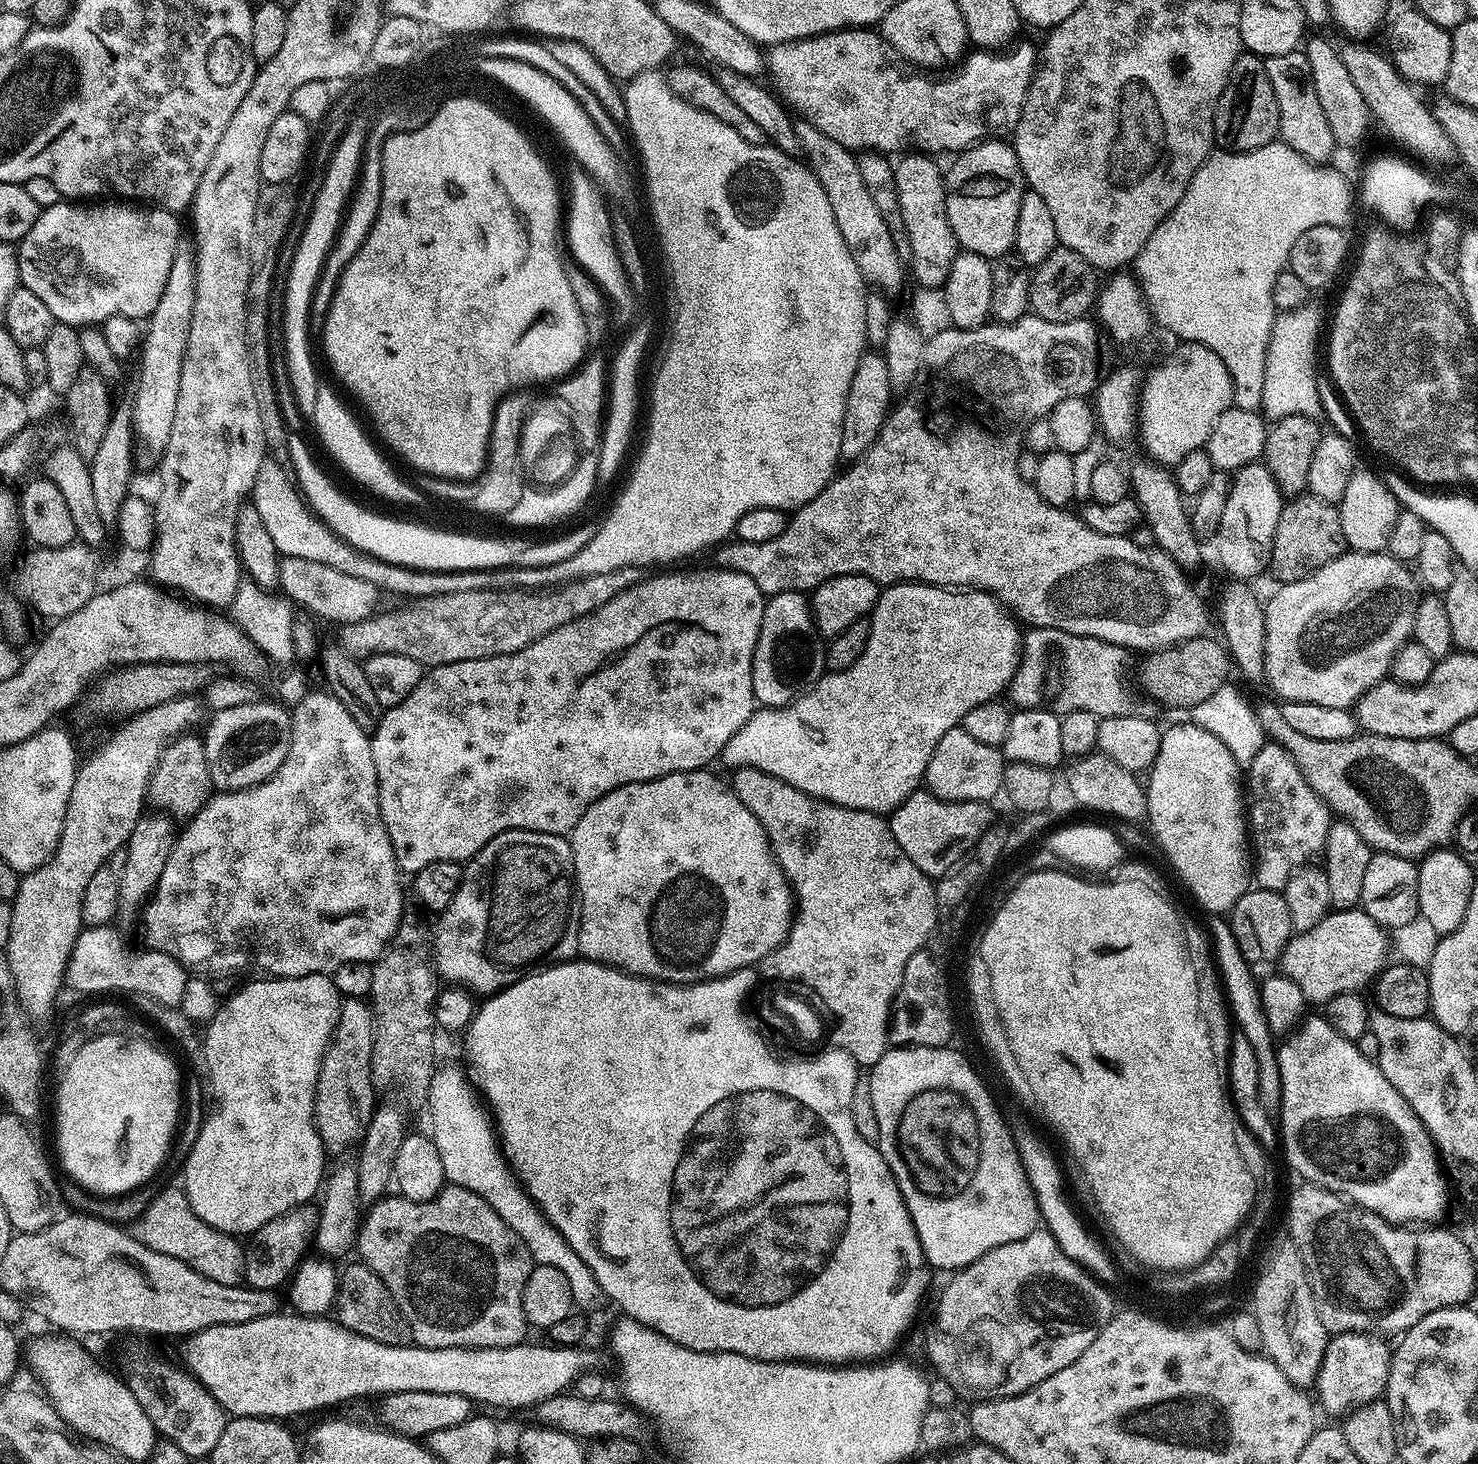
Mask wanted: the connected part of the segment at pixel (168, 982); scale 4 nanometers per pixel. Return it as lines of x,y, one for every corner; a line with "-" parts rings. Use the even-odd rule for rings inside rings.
105,926
81,930
72,951
72,959
68,961
67,979
70,984
80,992
112,992
117,988
120,992
149,996
168,1007
179,1008
190,977
189,969
175,956
165,952
134,952
126,948
114,929

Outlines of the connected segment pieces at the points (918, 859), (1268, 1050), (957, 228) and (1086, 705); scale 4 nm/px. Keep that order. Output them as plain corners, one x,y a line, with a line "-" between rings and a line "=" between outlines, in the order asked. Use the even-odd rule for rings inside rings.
917,790
890,813
888,825
906,858
927,876
939,878
953,871
993,827
992,812
984,802
940,800
933,792
=
1216,914
1212,920
1212,940
1216,943
1214,948
1214,960
1218,965
1218,975
1222,981
1222,987
1226,993
1227,1003
1230,1005
1230,1015
1238,1025
1238,1031
1246,1036
1254,1048
1255,1057
1258,1058
1258,1092
1263,1106
1269,1110
1280,1107
1280,1067
1278,1066
1277,1045
1270,1026
1266,1026
1266,1014
1262,1014
1262,1002
1260,1001
1260,989
1257,977
1252,977
1250,961
1238,950
1234,942
1231,923
1223,915
=
989,138
964,149
955,157
952,169
947,169
944,189
946,190
946,218
950,218
950,230
954,230
957,245
963,251
984,256
989,262
1004,258
1013,251
1018,230
1018,210
1026,191
1022,166
1016,157
1016,149
1004,138
=
1029,627
1022,636
1022,655
1008,685
1007,695
1012,695
1011,703
1017,709
1035,708
1043,705
1057,716
1065,716
1074,710
1086,710
1090,714
1106,718
1122,718
1137,715
1136,696
1124,677
1125,649
1116,644
1107,644
1093,636
1075,636
1053,628

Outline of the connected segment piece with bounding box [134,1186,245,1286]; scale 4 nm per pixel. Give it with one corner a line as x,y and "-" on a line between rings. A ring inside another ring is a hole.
161,1187
150,1202
150,1206
146,1206
146,1210
136,1221
134,1235
150,1250
170,1254
170,1258
178,1258
178,1262
186,1262
186,1266
198,1270
198,1274
214,1282
222,1282
222,1286
245,1283
245,1245
228,1232
214,1230
214,1226
202,1222
202,1218
194,1214
183,1187

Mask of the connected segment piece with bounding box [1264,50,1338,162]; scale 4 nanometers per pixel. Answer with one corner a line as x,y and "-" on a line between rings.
1303,50
1290,54
1269,56
1264,60
1264,69
1270,78
1270,86
1274,86
1274,94
1278,102
1278,118
1280,119
1279,139
1286,146
1298,150
1313,162
1328,162
1332,151
1338,145
1334,134
1330,134
1330,122
1326,122
1326,114
1318,102
1318,94
1314,94
1314,82
1310,74
1310,62

